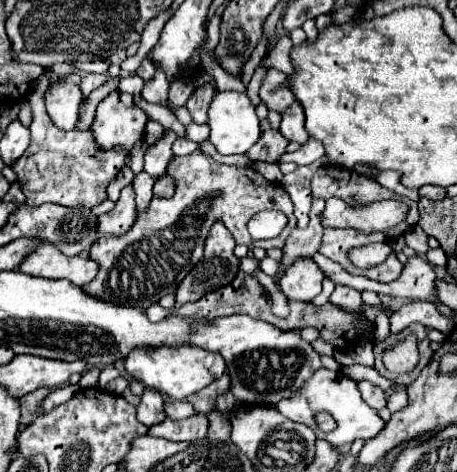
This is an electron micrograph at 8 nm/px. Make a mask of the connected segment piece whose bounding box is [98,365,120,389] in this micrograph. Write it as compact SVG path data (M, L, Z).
M108 365L104 367L104 369L101 370L99 379L98 379L98 386L101 389L104 389L109 383L109 381L112 381L113 379L116 379L120 376L120 373L113 365Z

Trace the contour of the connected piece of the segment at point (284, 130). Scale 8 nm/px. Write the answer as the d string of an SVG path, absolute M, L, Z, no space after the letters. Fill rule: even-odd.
M293 101L283 113L283 119L281 119L281 135L289 141L297 141L297 143L305 143L309 139L309 133L305 131L305 115L303 115L303 107Z

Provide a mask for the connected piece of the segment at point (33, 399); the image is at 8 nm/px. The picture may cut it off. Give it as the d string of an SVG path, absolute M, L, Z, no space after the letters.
M39 389L35 393L29 393L27 397L21 397L19 399L19 405L21 405L21 425L31 425L31 421L37 417L39 409L41 409L41 403L43 399L49 395L51 389Z

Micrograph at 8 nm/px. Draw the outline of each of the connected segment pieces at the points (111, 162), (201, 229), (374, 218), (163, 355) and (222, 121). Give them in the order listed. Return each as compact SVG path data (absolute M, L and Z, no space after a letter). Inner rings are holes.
M49 71L41 75L29 89L27 101L31 103L33 109L33 123L31 123L31 145L27 147L27 153L11 165L15 175L19 177L21 191L27 197L27 205L43 205L47 203L57 203L65 207L87 207L93 209L101 201L107 199L107 185L109 181L117 175L121 167L127 165L129 155L123 149L111 149L111 151L101 151L97 149L91 131L61 131L55 127L55 123L47 117L43 95L49 87Z
M201 151L187 157L175 157L169 163L169 175L177 181L177 191L171 199L153 197L149 209L137 215L133 227L121 237L101 235L89 249L89 257L97 261L99 273L89 281L83 291L91 297L111 301L115 305L143 307L157 303L163 295L173 293L179 281L195 267L203 257L207 231L213 221L221 219L239 245L253 247L283 247L287 235L296 227L293 202L283 187L269 183L251 167L229 167L213 161ZM263 209L279 209L289 217L285 231L269 241L253 241L247 233L247 221Z
M327 199L326 205L323 223L327 227L351 227L359 231L387 231L399 225L409 211L409 205L399 199L355 207L343 199Z
M161 345L159 349L135 349L135 353L127 357L125 369L133 379L141 381L145 387L157 389L159 393L169 395L171 399L185 399L195 391L207 387L215 379L219 379L225 371L225 361L219 353L199 349L197 345L179 345L179 347Z
M217 91L211 105L209 105L209 121L207 121L211 133L209 141L215 145L215 149L223 155L235 155L235 153L247 153L259 139L259 119L255 115L255 107L249 101L245 93L235 91Z

